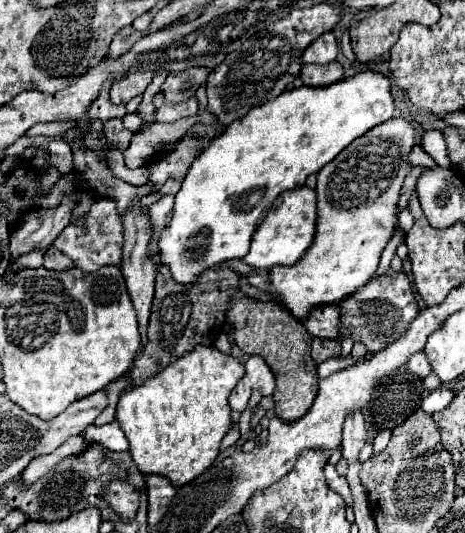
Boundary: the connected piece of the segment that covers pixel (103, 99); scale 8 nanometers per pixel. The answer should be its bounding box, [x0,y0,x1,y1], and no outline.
[88,81,126,122]

